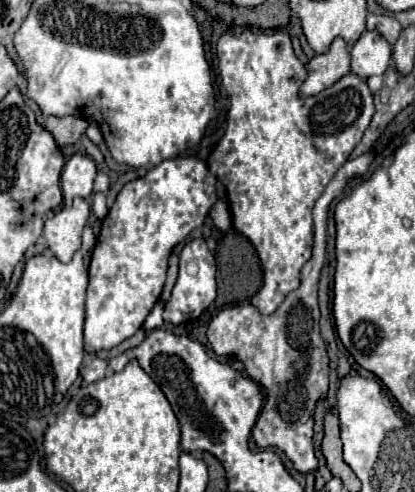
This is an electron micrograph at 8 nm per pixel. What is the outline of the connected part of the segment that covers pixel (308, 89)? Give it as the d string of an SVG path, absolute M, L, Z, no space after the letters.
M335 38L329 52L313 56L307 64L307 78L299 88L299 96L315 96L349 74L349 50L343 38Z

